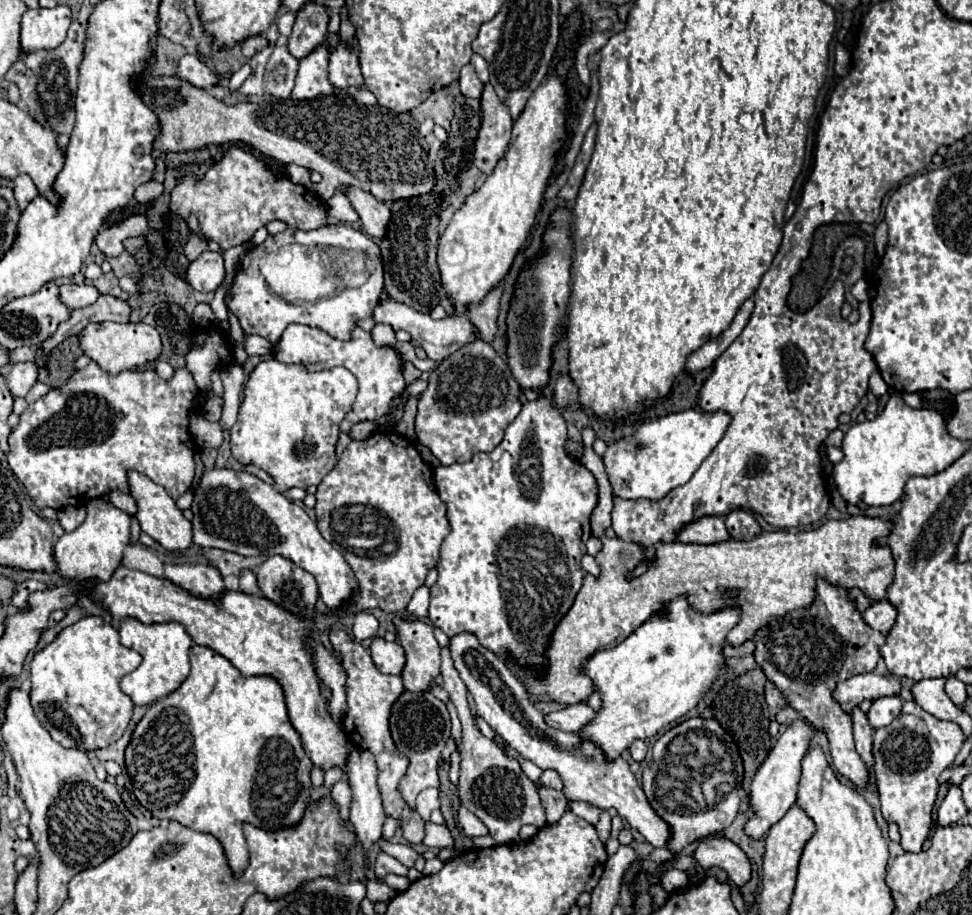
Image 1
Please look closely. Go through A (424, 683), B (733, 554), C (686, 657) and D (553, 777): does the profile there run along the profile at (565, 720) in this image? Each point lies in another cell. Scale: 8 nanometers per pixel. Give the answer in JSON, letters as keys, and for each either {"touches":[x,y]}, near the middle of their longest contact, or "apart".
{"A":"apart","B":{"touches":[577,703]},"C":{"touches":[589,722]},"D":"apart"}

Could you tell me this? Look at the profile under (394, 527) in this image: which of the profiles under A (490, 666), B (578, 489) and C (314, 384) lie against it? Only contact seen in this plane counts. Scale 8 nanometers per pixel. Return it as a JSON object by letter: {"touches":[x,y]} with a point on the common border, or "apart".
{"A":"apart","B":{"touches":[446,514]},"C":{"touches":[327,473]}}

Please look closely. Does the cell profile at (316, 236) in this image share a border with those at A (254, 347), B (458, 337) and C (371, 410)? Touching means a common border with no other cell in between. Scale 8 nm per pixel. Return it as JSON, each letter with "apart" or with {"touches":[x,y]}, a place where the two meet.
{"A":{"touches":[261,337]},"B":{"touches":[373,308]},"C":{"touches":[319,329]}}

